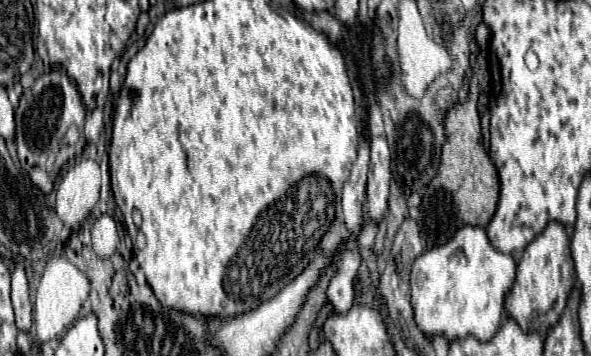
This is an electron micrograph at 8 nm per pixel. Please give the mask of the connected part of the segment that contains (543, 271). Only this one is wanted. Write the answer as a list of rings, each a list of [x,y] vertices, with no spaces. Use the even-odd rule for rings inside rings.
[[[551,222],[519,258],[515,282],[505,296],[505,312],[521,326],[523,332],[547,332],[559,320],[571,284],[573,260],[569,254],[569,236],[561,224]]]

